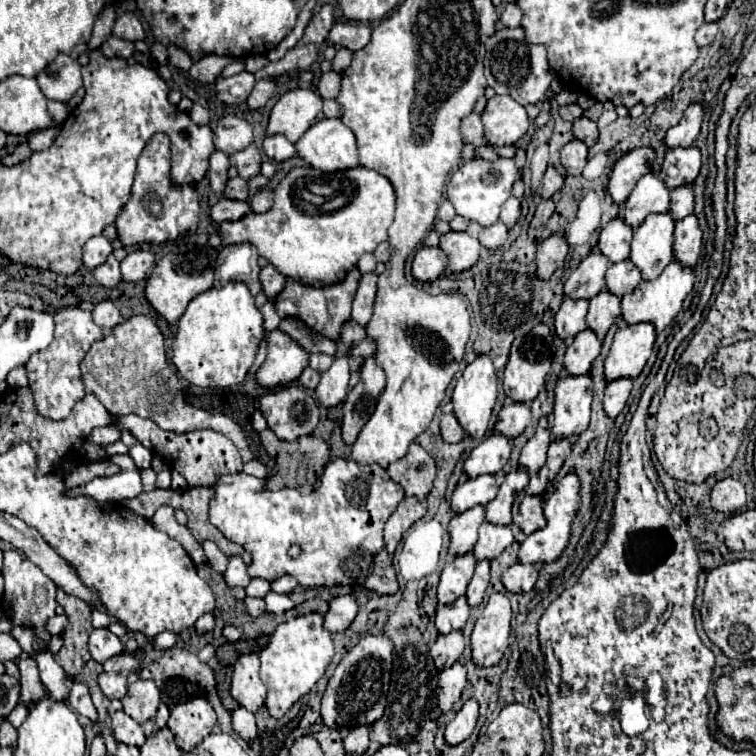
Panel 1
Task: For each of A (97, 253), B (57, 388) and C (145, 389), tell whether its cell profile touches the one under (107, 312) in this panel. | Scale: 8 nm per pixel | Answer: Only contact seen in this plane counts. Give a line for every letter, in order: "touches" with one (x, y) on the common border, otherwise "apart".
A: apart
B: touches (96, 323)
C: touches (115, 325)

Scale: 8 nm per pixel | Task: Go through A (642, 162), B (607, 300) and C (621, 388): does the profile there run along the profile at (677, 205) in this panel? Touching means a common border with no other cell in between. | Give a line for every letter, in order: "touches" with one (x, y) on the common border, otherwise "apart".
A: apart
B: apart
C: apart

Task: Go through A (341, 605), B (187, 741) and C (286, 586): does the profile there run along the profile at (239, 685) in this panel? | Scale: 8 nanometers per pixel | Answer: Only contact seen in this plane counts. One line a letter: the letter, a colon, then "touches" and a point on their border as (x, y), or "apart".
A: apart
B: apart
C: apart

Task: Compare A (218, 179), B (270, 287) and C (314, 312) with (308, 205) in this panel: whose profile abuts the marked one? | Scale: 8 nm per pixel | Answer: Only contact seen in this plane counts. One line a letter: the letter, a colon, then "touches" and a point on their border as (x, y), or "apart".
A: apart
B: touches (277, 270)
C: touches (320, 286)

